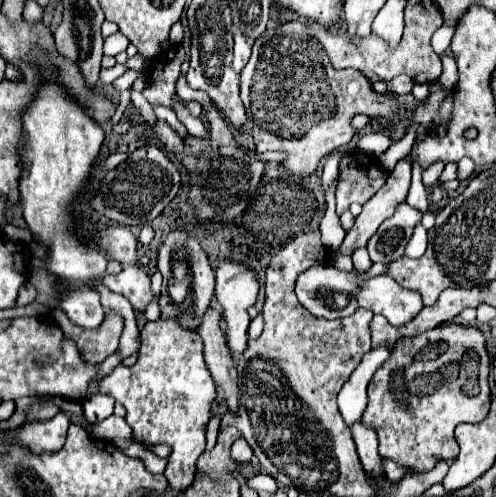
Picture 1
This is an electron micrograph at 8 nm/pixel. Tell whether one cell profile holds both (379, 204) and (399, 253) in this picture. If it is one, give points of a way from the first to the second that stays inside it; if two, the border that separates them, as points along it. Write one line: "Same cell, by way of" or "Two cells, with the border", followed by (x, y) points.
Two cells, with the border (366, 246), (373, 233), (379, 228), (379, 225), (393, 215), (397, 205), (406, 202)

